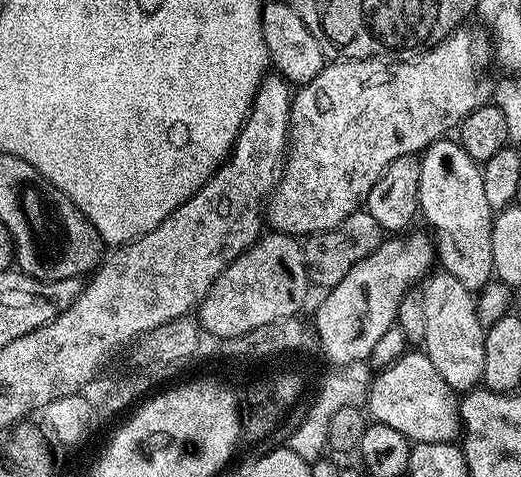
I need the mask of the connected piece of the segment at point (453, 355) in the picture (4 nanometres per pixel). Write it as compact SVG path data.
M446 273L438 274L432 274L421 287L423 312L425 313L425 329L421 342L424 343L422 346L425 348L429 361L433 361L433 369L437 369L437 373L441 373L443 380L454 391L466 393L472 390L483 377L485 329L477 321L476 296L472 291L465 289L465 285L461 285L461 281L457 281L457 277Z

